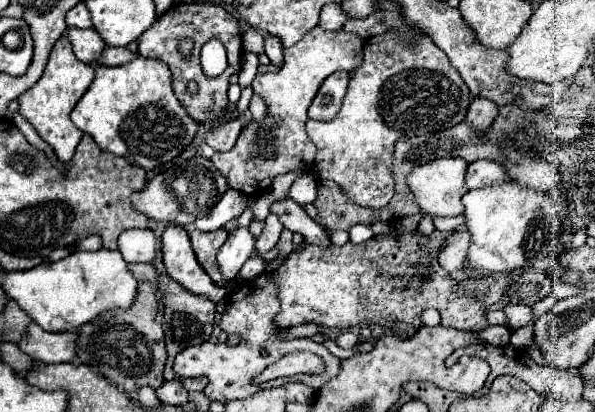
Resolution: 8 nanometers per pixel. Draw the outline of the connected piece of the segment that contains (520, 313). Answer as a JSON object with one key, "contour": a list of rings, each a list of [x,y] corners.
{"contour":[[[510,303],[508,307],[504,307],[504,313],[506,313],[506,317],[508,317],[508,327],[514,329],[514,331],[534,321],[532,309],[526,307],[526,305],[512,305],[512,303]]]}

